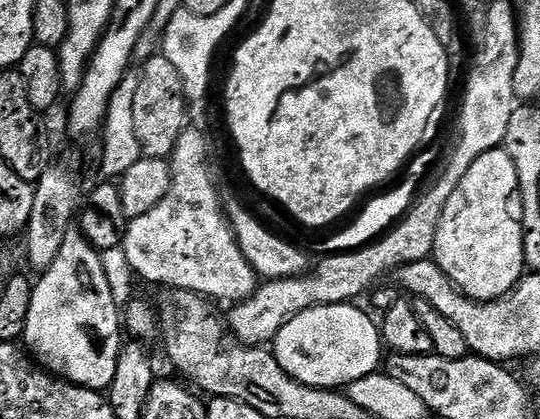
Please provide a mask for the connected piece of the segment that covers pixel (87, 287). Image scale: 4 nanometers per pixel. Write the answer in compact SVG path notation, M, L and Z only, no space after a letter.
M70 232L55 264L38 278L31 312L27 312L24 345L50 374L88 390L108 391L123 345L123 314L107 282L100 253L81 233Z

